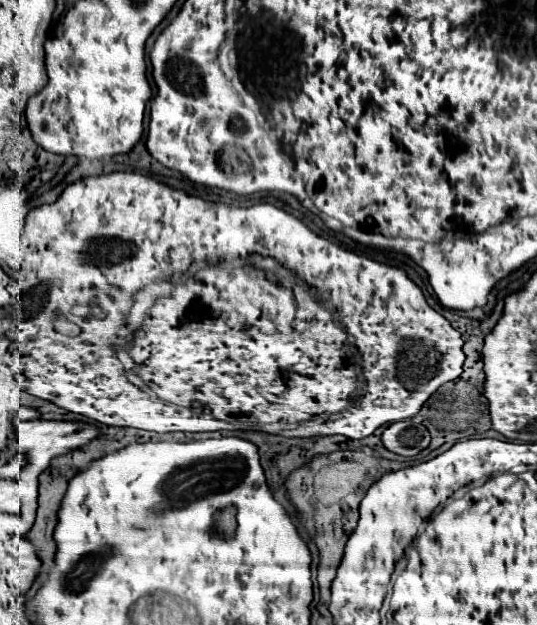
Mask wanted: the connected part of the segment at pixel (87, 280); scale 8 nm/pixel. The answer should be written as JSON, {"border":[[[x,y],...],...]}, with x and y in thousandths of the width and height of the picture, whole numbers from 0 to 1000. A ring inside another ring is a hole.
{"border":[[[222,274],[222,275],[209,275],[209,277],[205,277],[205,280],[182,280],[182,283],[160,283],[160,286],[153,286],[153,290],[142,290],[142,293],[134,293],[134,296],[127,296],[127,299],[123,299],[123,302],[119,302],[119,309],[115,309],[115,312],[112,312],[112,318],[108,318],[108,322],[104,322],[104,325],[93,325],[93,328],[74,328],[74,331],[67,331],[67,334],[60,334],[60,338],[56,338],[56,341],[52,341],[52,347],[48,347],[48,363],[45,363],[45,366],[43,366],[43,373],[41,373],[41,381],[39,381],[39,384],[37,384],[37,392],[52,392],[52,394],[56,394],[56,395],[54,395],[54,397],[56,397],[56,402],[52,402],[52,411],[48,411],[48,418],[45,418],[45,424],[41,424],[41,430],[37,430],[37,434],[34,434],[34,440],[30,440],[30,443],[34,443],[34,450],[37,450],[37,456],[41,456],[41,459],[45,459],[45,469],[41,469],[41,475],[45,475],[45,494],[48,494],[48,507],[45,507],[45,514],[37,514],[37,517],[34,517],[34,539],[30,539],[30,552],[34,552],[34,558],[37,558],[37,565],[41,565],[41,571],[45,571],[45,594],[48,594],[48,603],[52,603],[52,610],[48,610],[48,626],[52,626],[52,629],[60,629],[60,632],[67,632],[67,635],[74,635],[74,638],[89,638],[89,642],[101,642],[101,645],[104,645],[104,648],[112,648],[112,651],[119,651],[119,654],[123,654],[123,658],[134,658],[134,661],[149,661],[149,664],[156,664],[156,667],[164,667],[164,670],[171,670],[171,674],[179,674],[179,677],[194,677],[194,680],[216,680],[216,683],[253,683],[253,686],[276,686],[276,690],[291,690],[291,693],[313,693],[313,690],[354,690],[354,693],[361,693],[361,690],[410,690],[410,688],[428,688],[428,690],[434,690],[434,688],[449,688],[449,690],[456,690],[456,688],[480,688],[480,690],[490,690],[490,691],[493,691],[493,693],[503,693],[503,694],[512,694],[512,696],[521,696],[521,698],[527,698],[527,699],[534,699],[534,701],[536,701],[536,699],[581,699],[581,696],[622,696],[622,693],[633,693],[633,696],[644,696],[644,699],[652,699],[652,702],[678,702],[678,699],[685,699],[685,696],[693,696],[693,693],[696,693],[696,690],[700,690],[700,686],[704,686],[704,683],[708,683],[708,680],[715,680],[715,677],[737,677],[737,674],[749,674],[749,670],[760,670],[760,667],[771,667],[771,664],[775,664],[775,661],[778,661],[778,658],[782,658],[782,651],[786,651],[786,648],[790,648],[790,645],[793,645],[793,642],[797,642],[797,635],[801,635],[801,632],[804,632],[804,629],[808,629],[808,626],[812,626],[812,622],[816,622],[816,619],[819,619],[819,616],[823,616],[823,613],[831,613],[831,610],[842,610],[842,606],[849,606],[849,603],[853,603],[853,600],[857,600],[857,597],[860,597],[860,584],[864,584],[864,574],[868,574],[868,568],[864,568],[864,562],[860,562],[860,552],[864,552],[864,546],[860,546],[860,539],[857,539],[857,533],[853,533],[853,530],[849,530],[849,526],[845,526],[845,523],[842,523],[842,520],[838,520],[838,517],[834,517],[834,514],[831,514],[831,510],[827,510],[827,507],[823,507],[823,504],[819,504],[819,501],[812,501],[812,498],[808,498],[808,494],[804,494],[804,491],[801,491],[801,488],[797,488],[797,485],[793,485],[793,475],[790,475],[790,469],[786,469],[786,466],[782,466],[782,459],[778,459],[778,456],[775,456],[775,453],[771,453],[771,450],[767,450],[767,446],[764,446],[764,443],[760,443],[760,440],[756,440],[756,437],[752,437],[752,434],[749,434],[749,430],[741,430],[741,427],[726,427],[726,424],[715,424],[715,421],[704,421],[704,418],[693,418],[693,414],[685,414],[685,411],[678,411],[678,408],[663,408],[663,405],[655,405],[655,402],[644,402],[644,398],[637,398],[637,395],[629,395],[629,392],[622,392],[622,389],[620,389],[620,387],[616,387],[616,386],[613,386],[613,384],[611,384],[611,382],[605,382],[605,381],[601,381],[601,379],[592,379],[592,376],[588,376],[588,373],[581,373],[581,370],[577,370],[577,366],[574,366],[574,363],[570,363],[570,360],[568,360],[568,358],[566,358],[566,357],[564,357],[564,354],[561,354],[561,352],[559,352],[559,350],[555,350],[555,349],[551,349],[551,347],[547,347],[547,344],[540,344],[540,341],[533,341],[533,338],[529,338],[529,336],[525,336],[525,334],[523,334],[523,333],[518,333],[518,331],[514,331],[514,330],[510,330],[510,328],[507,328],[507,326],[503,326],[503,325],[493,325],[493,323],[488,323],[488,325],[480,325],[480,326],[477,326],[477,328],[473,328],[473,330],[467,330],[467,331],[462,331],[462,334],[447,334],[447,331],[428,331],[428,328],[413,328],[413,325],[384,325],[384,322],[376,322],[376,318],[369,318],[369,315],[354,315],[354,312],[346,312],[346,309],[343,309],[343,306],[328,306],[328,302],[317,302],[317,299],[309,299],[309,296],[302,296],[302,293],[294,293],[294,288],[292,288],[292,286],[289,286],[289,285],[287,285],[287,283],[285,283],[285,282],[281,282],[281,280],[277,280],[277,278],[270,278],[270,277],[268,277],[268,278],[266,278],[266,277],[263,277],[263,275],[250,275],[250,274]],[[469,406],[484,406],[484,408],[488,408],[488,410],[495,410],[495,411],[507,411],[507,414],[510,414],[510,418],[514,418],[514,421],[520,421],[520,422],[523,422],[523,424],[525,424],[525,427],[533,427],[533,430],[536,430],[536,434],[544,434],[544,437],[549,437],[549,438],[551,438],[551,440],[553,440],[553,442],[555,442],[555,443],[561,443],[561,445],[562,445],[562,446],[564,446],[564,448],[566,448],[566,450],[568,450],[568,451],[570,451],[570,453],[572,453],[572,456],[575,456],[575,458],[577,458],[577,459],[581,459],[581,462],[566,462],[566,459],[562,459],[562,456],[536,456],[536,453],[533,453],[533,456],[529,456],[529,453],[518,453],[518,450],[503,450],[503,446],[495,446],[495,440],[492,440],[492,437],[488,437],[488,434],[480,434],[480,430],[473,430],[473,427],[469,427],[469,424],[467,424],[467,419],[466,419],[466,416],[464,416],[464,414],[462,414],[462,413],[464,413],[464,410],[462,410],[462,408],[469,408]],[[324,437],[346,437],[346,440],[343,440],[343,446],[339,446],[339,450],[335,450],[335,453],[331,453],[331,456],[328,456],[328,462],[324,462],[324,456],[320,456],[320,453],[317,453],[317,451],[318,451],[318,445],[320,445],[320,440],[322,440],[322,438],[324,438]],[[585,462],[592,462],[592,466],[596,466],[596,472],[600,472],[600,478],[603,478],[603,482],[607,482],[607,485],[611,485],[611,488],[615,488],[615,491],[618,491],[618,494],[622,494],[622,501],[626,501],[626,507],[629,507],[629,510],[633,510],[633,517],[637,517],[637,520],[629,520],[629,510],[626,510],[626,507],[622,507],[622,501],[618,501],[618,498],[615,498],[615,494],[611,494],[611,491],[600,491],[600,485],[592,485],[592,472],[588,472],[588,466],[585,466]],[[108,501],[112,501],[112,510],[119,510],[119,514],[130,514],[130,517],[138,517],[138,520],[145,520],[145,523],[149,523],[149,533],[145,533],[145,536],[115,536],[115,533],[112,533],[112,530],[104,530],[104,520],[101,520],[101,517],[104,517],[104,510],[108,510]],[[235,507],[238,507],[238,523],[242,523],[242,526],[246,526],[246,530],[253,530],[253,526],[261,526],[261,520],[264,520],[264,514],[268,514],[268,507],[272,507],[272,514],[268,514],[268,520],[264,520],[264,526],[261,526],[261,530],[257,530],[257,533],[253,533],[253,536],[250,536],[250,547],[248,547],[248,546],[244,546],[244,547],[242,547],[242,549],[240,549],[240,552],[238,552],[238,546],[242,546],[242,539],[246,539],[246,530],[242,530],[242,526],[238,526],[238,523],[235,523]],[[652,536],[659,536],[659,552],[663,552],[663,558],[659,558],[659,555],[652,555],[652,552],[648,552],[648,539],[652,539]],[[659,562],[667,562],[667,565],[670,565],[670,571],[674,571],[674,613],[678,613],[678,616],[682,616],[682,619],[685,619],[685,622],[682,622],[682,629],[678,629],[678,632],[674,632],[674,642],[659,642],[659,638],[663,638],[663,635],[667,635],[667,632],[670,632],[670,622],[667,622],[667,616],[663,616],[663,610],[667,610],[667,594],[663,594],[663,587],[659,587],[659,578],[663,578],[663,571],[659,571]],[[277,619],[279,619],[279,622],[283,622],[283,629],[287,629],[287,632],[291,632],[291,635],[294,635],[294,638],[302,638],[302,642],[279,642],[279,635],[276,635],[276,629],[268,629],[268,626],[272,626],[272,627],[277,627],[277,629],[279,629],[279,622],[277,622]]]}

